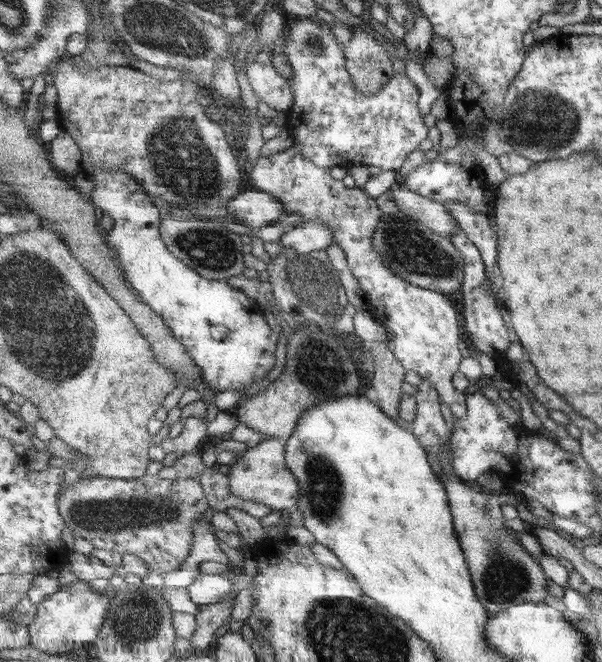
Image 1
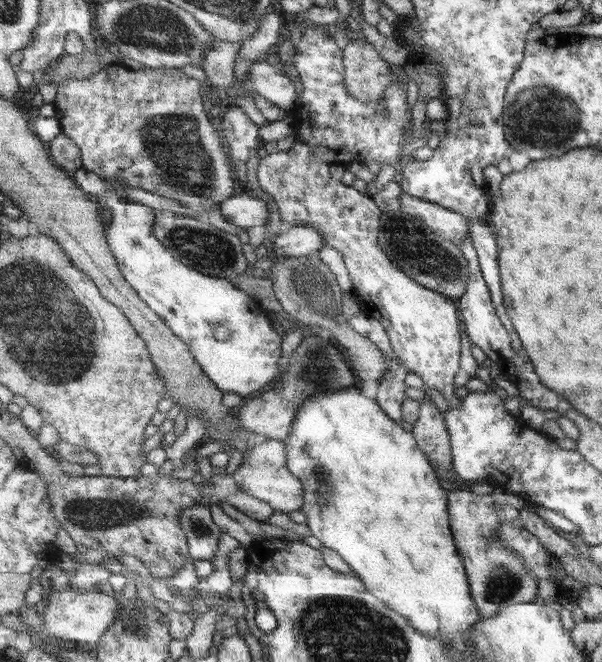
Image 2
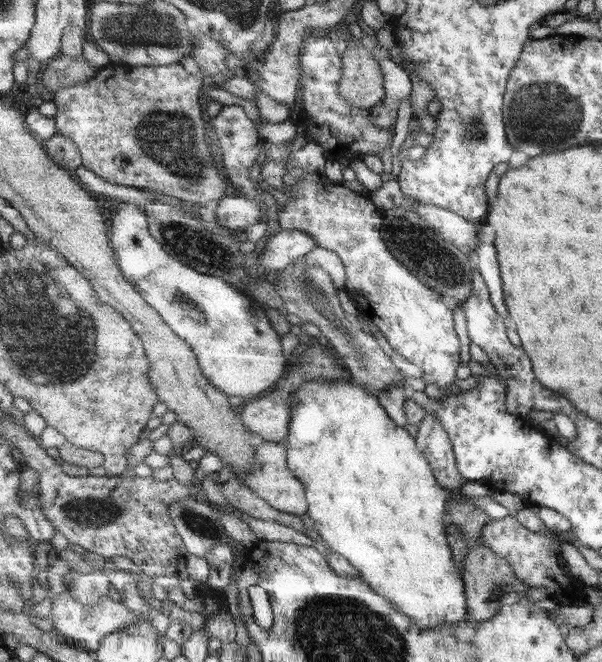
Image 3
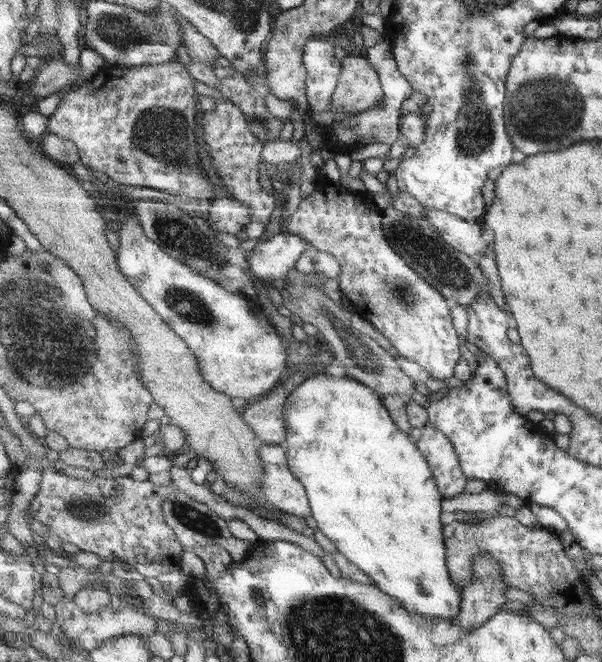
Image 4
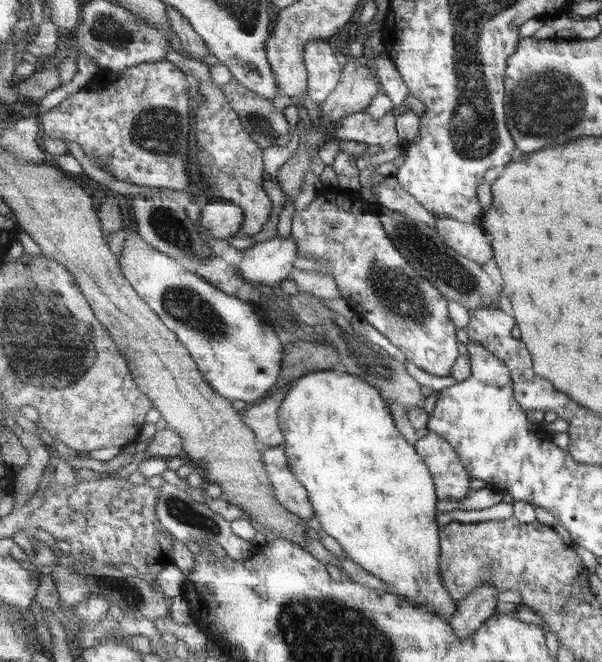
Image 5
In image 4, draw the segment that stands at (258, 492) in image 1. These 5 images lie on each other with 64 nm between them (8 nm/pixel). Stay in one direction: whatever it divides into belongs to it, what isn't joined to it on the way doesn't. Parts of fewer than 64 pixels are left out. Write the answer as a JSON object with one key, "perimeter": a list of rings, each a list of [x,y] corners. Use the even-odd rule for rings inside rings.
{"perimeter":[[[260,443],[260,456],[264,461],[263,492],[271,504],[283,512],[301,518],[312,516],[312,506],[304,483],[290,469],[288,453],[281,445]]]}

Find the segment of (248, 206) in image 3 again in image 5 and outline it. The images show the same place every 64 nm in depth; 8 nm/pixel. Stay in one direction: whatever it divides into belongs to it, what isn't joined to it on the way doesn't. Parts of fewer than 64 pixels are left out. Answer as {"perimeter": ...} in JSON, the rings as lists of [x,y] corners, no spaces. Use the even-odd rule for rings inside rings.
{"perimeter":[[[216,199],[209,201],[201,209],[199,222],[196,224],[201,237],[205,238],[206,232],[207,236],[227,240],[229,236],[241,232],[244,221],[245,212],[241,206],[230,200]]]}

